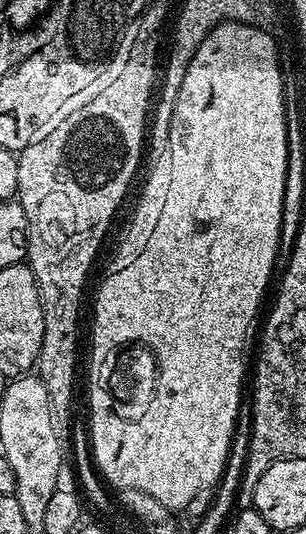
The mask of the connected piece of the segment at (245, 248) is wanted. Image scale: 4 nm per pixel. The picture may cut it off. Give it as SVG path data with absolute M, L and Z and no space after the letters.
M227 21L224 25L218 25L197 47L197 55L193 55L193 63L189 63L189 71L185 73L185 80L181 82L181 91L177 91L179 102L173 107L173 123L169 123L169 139L167 140L167 151L165 156L170 160L169 180L171 193L168 194L168 207L165 211L165 219L159 222L159 228L153 234L149 248L137 259L126 262L126 265L116 271L108 272L108 277L99 285L99 310L95 313L95 318L91 321L91 366L87 369L87 405L91 408L91 419L89 418L91 455L94 458L94 465L99 476L112 490L119 489L124 485L127 489L136 489L139 493L144 493L147 497L152 497L156 506L174 511L183 511L191 504L199 493L199 488L210 490L219 481L226 467L227 456L230 453L231 439L234 435L236 422L240 420L239 396L243 393L243 344L247 341L247 332L251 329L251 324L255 321L255 316L259 313L259 304L263 301L263 292L267 289L267 284L273 281L271 272L275 266L275 252L279 242L279 232L281 231L281 219L283 209L283 196L285 195L285 171L287 170L287 127L284 98L285 77L279 70L279 49L280 46L265 31L261 31L252 25L242 25L236 21Z

